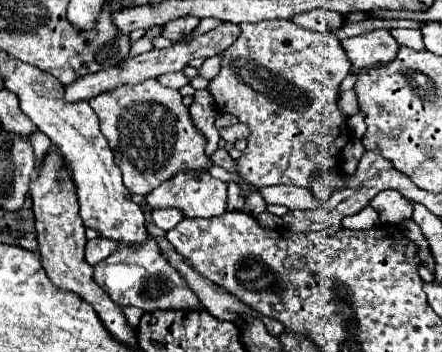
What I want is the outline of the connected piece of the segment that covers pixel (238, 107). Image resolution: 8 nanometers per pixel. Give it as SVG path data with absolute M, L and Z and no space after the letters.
M275 19L275 21L261 21L261 23L241 23L241 35L237 37L237 41L227 47L225 51L221 51L221 71L215 79L209 81L207 91L213 95L217 109L221 113L231 113L235 115L241 123L247 123L251 129L249 141L247 141L247 149L243 151L243 157L237 159L237 167L239 173L253 185L257 187L265 187L265 185L299 185L299 187L311 187L309 185L309 177L313 173L319 171L331 171L333 167L337 167L341 162L341 149L351 139L351 132L345 117L341 115L341 111L337 109L337 87L339 83L349 75L351 71L351 63L339 43L339 39L335 37L335 33L313 33L313 31L305 31L303 27L297 27L295 23L287 21L287 19Z

